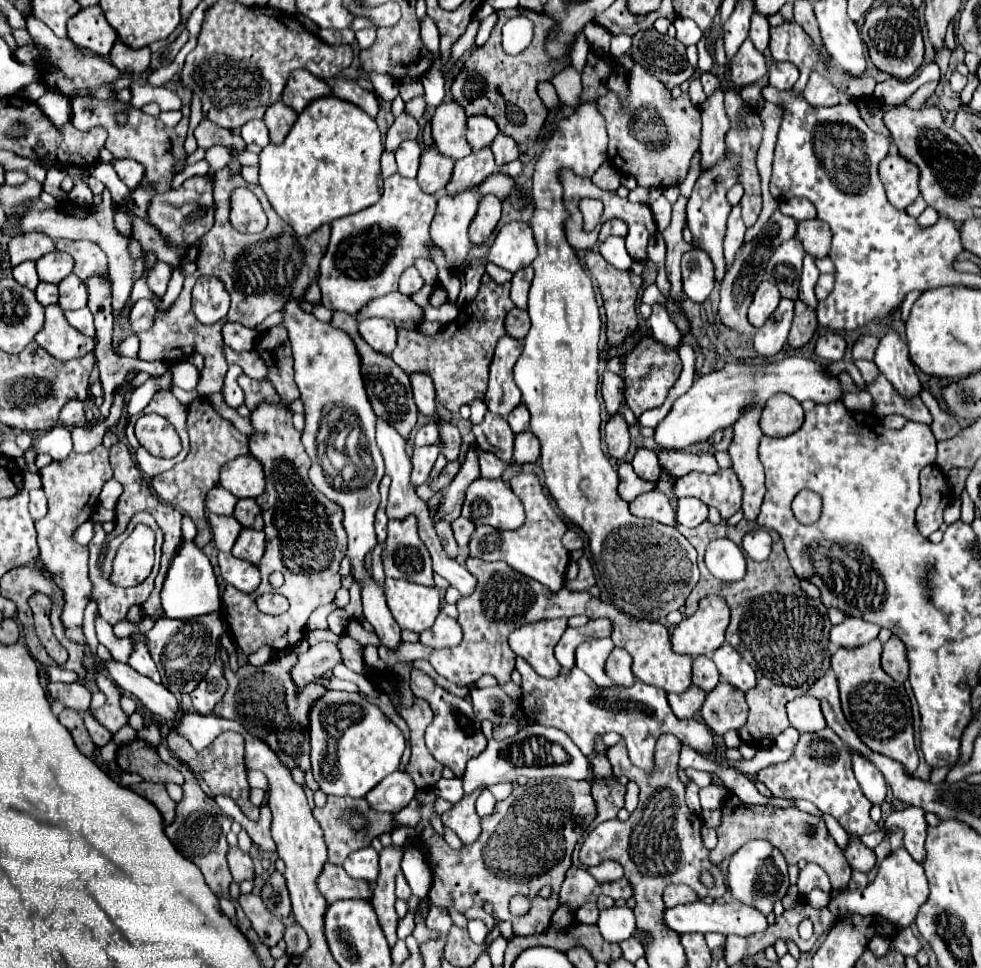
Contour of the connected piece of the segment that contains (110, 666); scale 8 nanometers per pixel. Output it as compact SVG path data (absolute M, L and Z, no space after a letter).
M103 662L101 664L109 678L117 682L117 686L125 692L129 692L133 698L137 698L149 712L163 720L173 720L179 714L179 700L163 686L151 682L151 678L145 678L137 674L129 664L121 662Z

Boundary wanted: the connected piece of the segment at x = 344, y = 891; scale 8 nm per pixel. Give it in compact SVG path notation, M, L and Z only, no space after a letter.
M329 862L325 864L317 884L329 904L337 900L345 900L345 898L365 898L365 900L371 898L371 888L367 882L349 878L343 866L335 866Z

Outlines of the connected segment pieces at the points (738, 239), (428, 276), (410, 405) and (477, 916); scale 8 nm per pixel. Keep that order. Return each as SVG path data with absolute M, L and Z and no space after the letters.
M733 206L731 216L729 216L727 220L727 231L723 243L727 269L729 269L729 266L733 263L735 254L743 245L746 230L747 226L745 226L743 220L741 220L741 208L739 208L739 206Z
M417 260L415 268L421 272L421 278L425 280L425 284L435 286L437 284L437 266L429 260Z
M335 312L333 314L333 320L331 320L331 326L347 332L359 354L361 354L361 372L363 372L363 380L365 380L365 386L367 386L367 396L369 396L369 402L377 414L377 418L385 420L385 422L391 422L395 426L395 430L401 434L401 436L409 436L409 432L415 428L417 424L417 406L413 402L413 394L411 394L411 380L407 380L407 374L385 354L377 354L371 346L365 344L365 340L359 336L359 330L357 330L357 320L349 314L341 314L341 312Z
M473 908L473 910L467 910L465 912L465 918L467 920L483 920L489 928L493 928L493 918L483 910L483 908Z

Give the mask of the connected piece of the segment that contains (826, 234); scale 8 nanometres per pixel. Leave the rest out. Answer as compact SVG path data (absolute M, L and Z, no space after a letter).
M819 218L799 222L797 226L797 238L801 240L803 248L815 258L825 258L829 254L831 236L833 234L829 230L829 224L825 224Z

